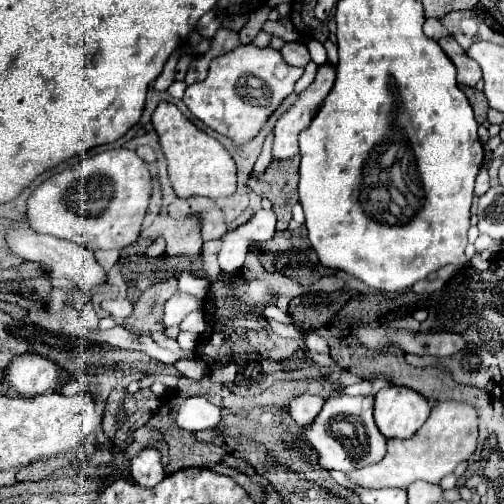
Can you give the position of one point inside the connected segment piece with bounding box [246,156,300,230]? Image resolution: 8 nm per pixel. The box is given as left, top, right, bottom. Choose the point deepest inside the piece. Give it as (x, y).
(279, 182)

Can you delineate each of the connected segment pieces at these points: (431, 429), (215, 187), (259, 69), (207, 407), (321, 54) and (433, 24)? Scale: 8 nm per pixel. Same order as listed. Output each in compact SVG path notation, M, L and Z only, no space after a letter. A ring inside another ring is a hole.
M452 400L438 402L432 408L430 418L418 430L418 434L414 432L412 438L388 438L386 442L388 450L380 462L352 470L346 476L356 488L364 488L364 490L372 490L372 488L406 490L416 480L438 484L446 474L452 474L460 462L472 456L472 452L476 450L476 436L478 436L478 416L474 406L452 402Z
M160 102L152 114L152 126L160 138L160 150L168 164L168 178L180 198L230 196L236 190L236 166L226 148L200 128L196 128L176 104Z
M252 44L238 46L214 58L210 62L206 80L188 86L182 100L188 110L206 126L232 138L234 142L246 142L258 134L260 126L294 90L294 84L302 74L304 68L286 64L278 50L256 48Z
M204 396L184 398L182 404L178 406L176 424L188 432L216 428L220 424L220 420L222 420L220 408L214 406L212 402L208 402Z
M308 40L308 42L306 42L306 48L308 48L310 56L312 56L312 62L316 62L318 66L326 62L326 50L324 50L324 46L322 46L320 42L316 42L316 40Z
M430 18L430 20L424 22L424 34L426 34L428 38L432 38L432 40L440 40L440 38L448 36L448 30L440 24L440 20Z

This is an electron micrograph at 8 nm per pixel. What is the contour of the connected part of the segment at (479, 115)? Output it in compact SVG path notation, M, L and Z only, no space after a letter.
M460 86L460 88L464 90L464 94L468 96L472 108L474 108L476 122L478 122L478 124L484 124L484 122L486 122L486 114L488 114L488 110L490 110L488 98L484 96L484 92L480 92L480 90L476 90L476 88L466 88L466 86Z

